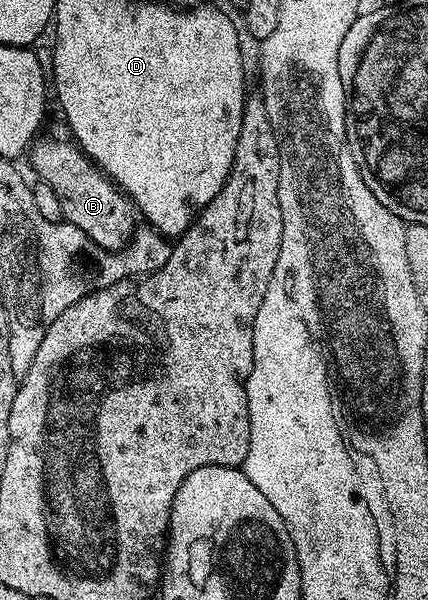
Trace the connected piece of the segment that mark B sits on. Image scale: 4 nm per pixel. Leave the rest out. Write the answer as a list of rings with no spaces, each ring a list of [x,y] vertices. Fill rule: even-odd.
[[[37,139],[26,160],[32,163],[41,185],[51,190],[58,201],[58,212],[67,223],[78,226],[99,248],[123,252],[132,242],[138,216],[127,196],[93,164],[75,143],[64,140]]]

